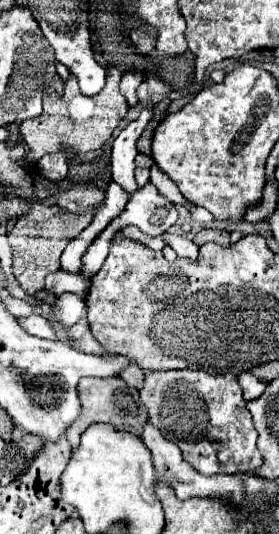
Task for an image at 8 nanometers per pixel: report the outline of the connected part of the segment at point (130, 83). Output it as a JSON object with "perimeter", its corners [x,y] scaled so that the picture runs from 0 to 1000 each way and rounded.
{"perimeter":[[[462,133],[462,137],[448,137],[441,140],[441,148],[434,148],[434,174],[448,178],[448,185],[455,185],[455,193],[477,200],[477,197],[491,197],[491,163],[505,159],[520,152],[520,140],[513,137],[491,137],[491,133]]]}

